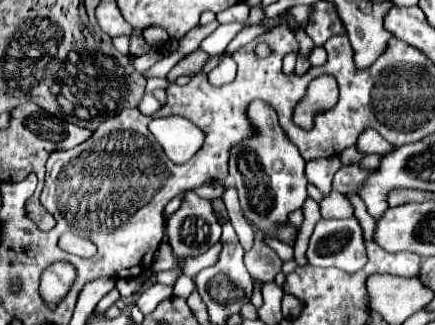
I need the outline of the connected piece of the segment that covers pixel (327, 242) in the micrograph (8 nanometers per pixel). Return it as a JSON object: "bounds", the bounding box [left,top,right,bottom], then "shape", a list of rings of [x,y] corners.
{"bounds":[307,217,367,273],"shape":[[[355,217],[321,219],[309,239],[307,261],[315,267],[337,267],[347,273],[361,271],[367,253],[359,221]]]}

